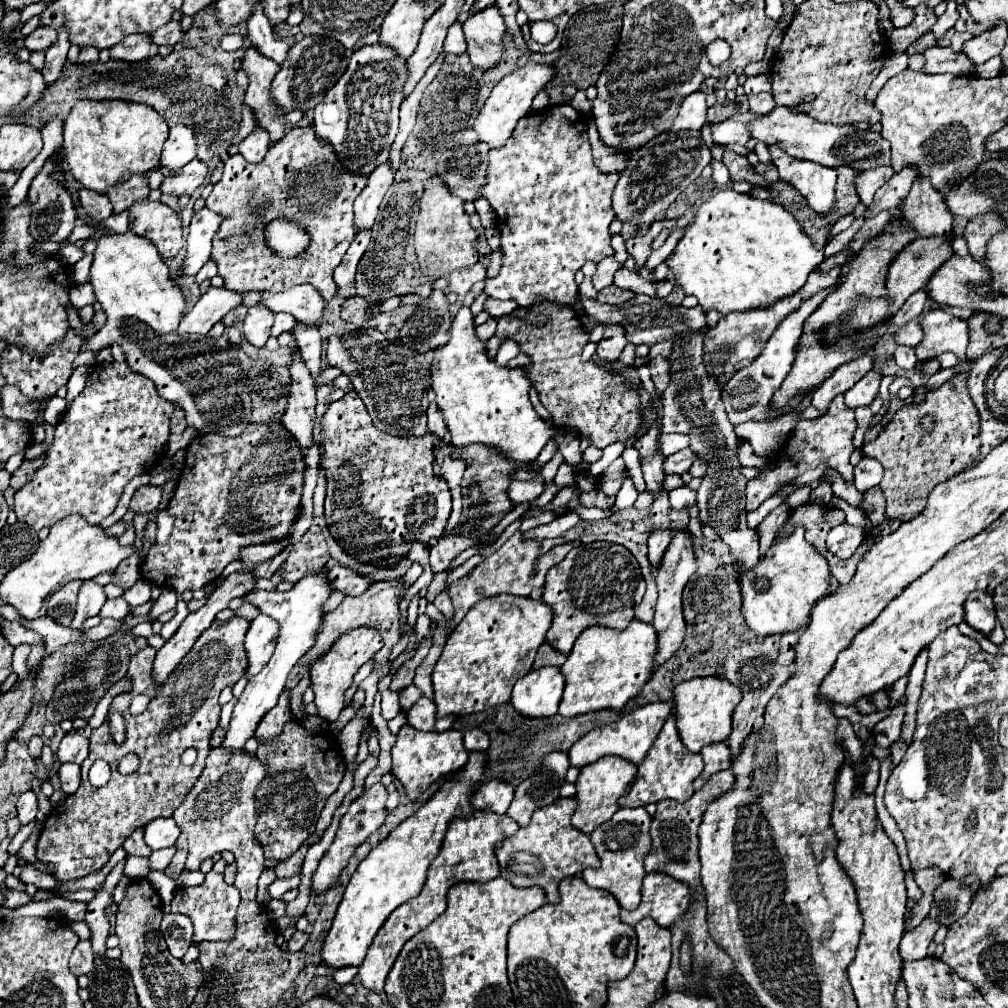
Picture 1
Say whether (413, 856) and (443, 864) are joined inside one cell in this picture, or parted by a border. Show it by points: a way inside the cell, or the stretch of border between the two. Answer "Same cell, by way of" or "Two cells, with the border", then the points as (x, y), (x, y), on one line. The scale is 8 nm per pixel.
Two cells, with the border (397, 908), (405, 902), (416, 898), (421, 893), (426, 882), (429, 866), (441, 851), (449, 822), (456, 817), (470, 817)

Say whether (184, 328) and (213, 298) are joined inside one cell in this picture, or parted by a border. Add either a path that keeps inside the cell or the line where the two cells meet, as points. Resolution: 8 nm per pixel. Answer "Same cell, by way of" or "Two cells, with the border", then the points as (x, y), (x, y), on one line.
Same cell, by way of (197, 312)

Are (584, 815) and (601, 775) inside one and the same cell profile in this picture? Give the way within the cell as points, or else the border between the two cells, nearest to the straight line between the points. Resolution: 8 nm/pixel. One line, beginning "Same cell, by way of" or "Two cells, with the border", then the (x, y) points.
Same cell, by way of (597, 794)

